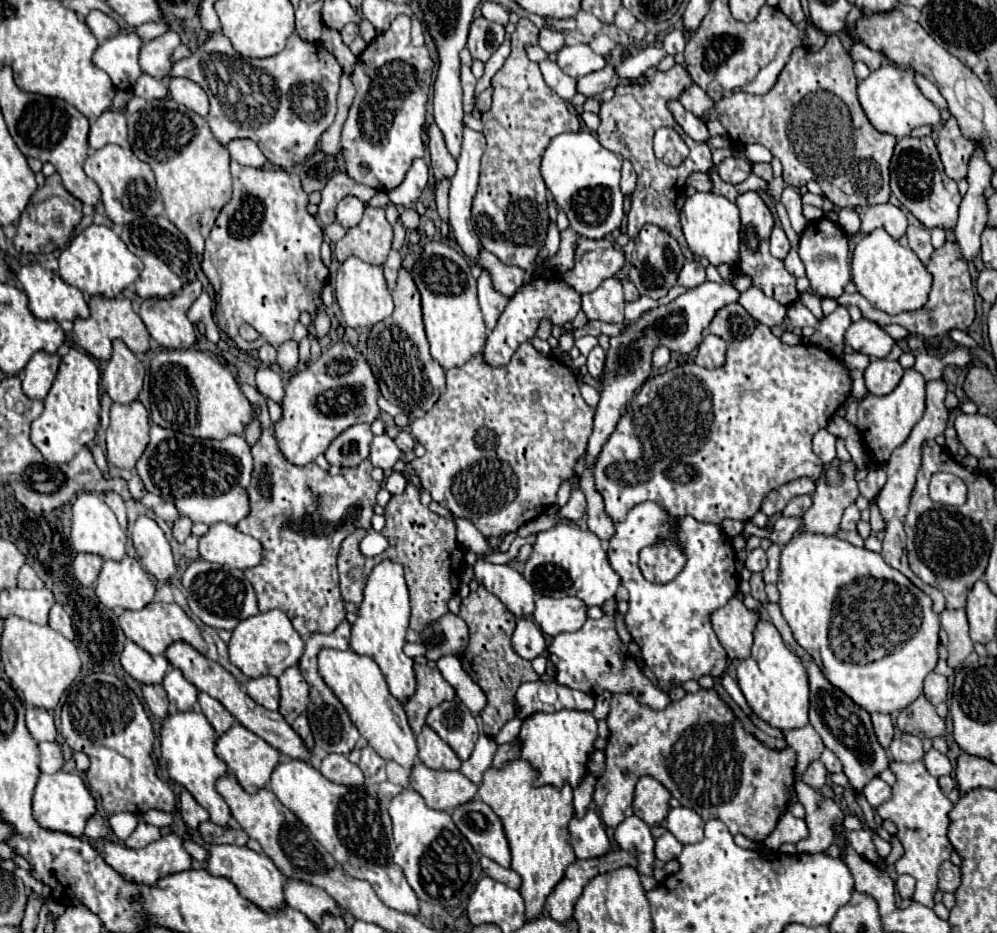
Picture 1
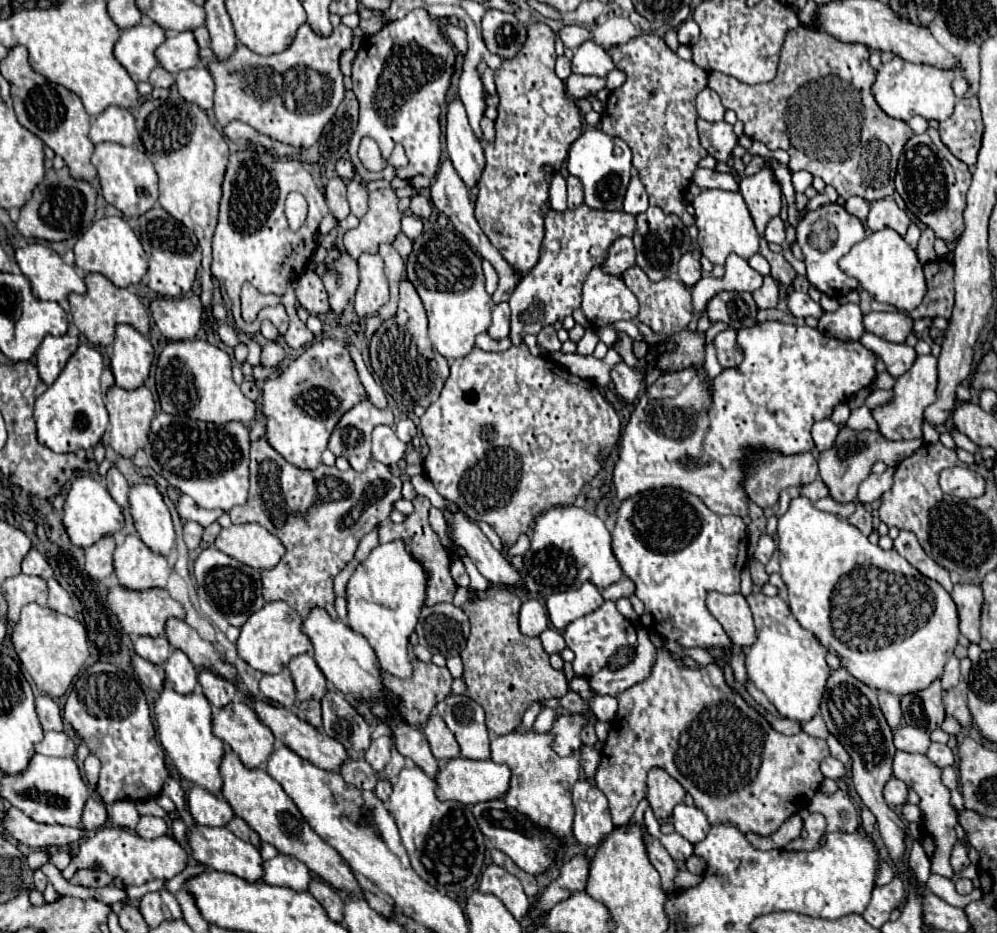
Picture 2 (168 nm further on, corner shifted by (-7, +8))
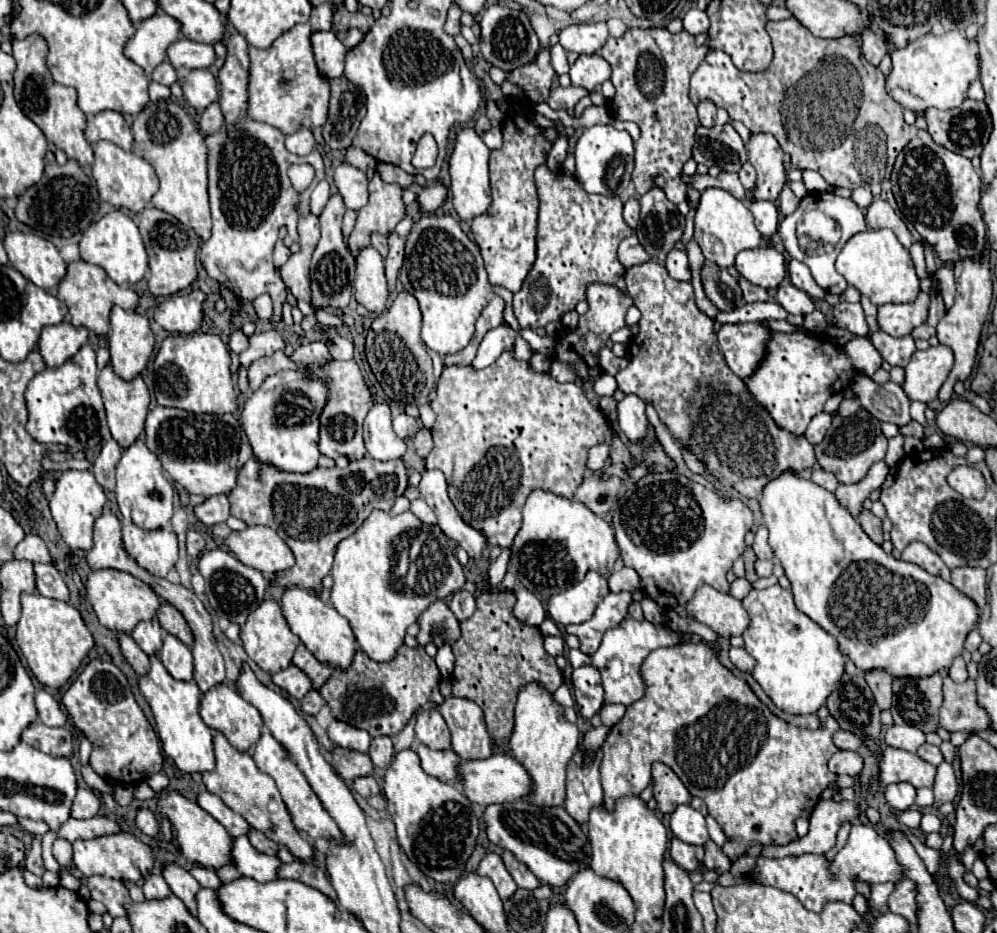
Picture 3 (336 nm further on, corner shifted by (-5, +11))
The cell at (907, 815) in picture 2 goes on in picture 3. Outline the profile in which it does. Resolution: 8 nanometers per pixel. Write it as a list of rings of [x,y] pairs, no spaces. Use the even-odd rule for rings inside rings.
[[[940,763],[938,765],[938,773],[936,773],[936,781],[934,781],[934,797],[933,807],[939,808],[946,801],[954,801],[958,793],[958,781],[954,775],[954,769],[950,763]]]

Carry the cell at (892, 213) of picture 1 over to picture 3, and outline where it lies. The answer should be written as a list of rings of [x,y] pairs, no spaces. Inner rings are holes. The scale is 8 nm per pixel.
[[[882,199],[872,201],[872,205],[866,209],[866,223],[872,229],[892,229],[894,235],[898,237],[898,241],[906,249],[910,249],[912,235],[910,235],[908,227],[904,225],[904,221],[894,213],[894,209],[886,201],[882,201]]]

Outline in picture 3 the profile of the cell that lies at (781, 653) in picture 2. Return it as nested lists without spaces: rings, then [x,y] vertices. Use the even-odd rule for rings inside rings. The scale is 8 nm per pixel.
[[[778,583],[762,591],[752,589],[742,599],[742,607],[750,617],[750,627],[742,633],[742,639],[746,653],[756,661],[752,677],[782,711],[796,715],[816,713],[840,681],[848,661],[838,649],[836,637],[798,611],[792,591],[782,589]]]

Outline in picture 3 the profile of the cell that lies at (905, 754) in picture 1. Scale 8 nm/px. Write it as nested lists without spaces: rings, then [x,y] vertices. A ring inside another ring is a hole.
[[[892,725],[888,727],[884,741],[890,747],[898,747],[904,751],[916,751],[924,743],[924,733],[910,725]]]

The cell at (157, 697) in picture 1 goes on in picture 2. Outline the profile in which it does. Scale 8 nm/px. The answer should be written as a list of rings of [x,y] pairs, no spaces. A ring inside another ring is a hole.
[[[134,656],[132,666],[134,666],[138,678],[140,678],[150,690],[160,692],[160,688],[164,688],[166,676],[164,676],[164,668],[162,668],[162,666],[150,664],[148,660],[144,660],[144,658],[140,658],[140,656]]]

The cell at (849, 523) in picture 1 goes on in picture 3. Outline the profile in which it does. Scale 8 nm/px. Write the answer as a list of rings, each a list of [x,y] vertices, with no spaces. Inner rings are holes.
[[[862,511],[858,515],[858,523],[862,525],[864,533],[878,545],[882,545],[882,523],[876,515],[872,515],[872,511]]]

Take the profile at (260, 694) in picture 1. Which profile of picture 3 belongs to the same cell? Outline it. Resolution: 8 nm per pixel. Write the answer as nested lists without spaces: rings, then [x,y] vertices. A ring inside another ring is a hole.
[[[290,665],[288,669],[274,673],[274,675],[272,675],[272,681],[274,681],[278,687],[282,687],[284,691],[288,691],[288,693],[290,693],[294,699],[298,699],[298,701],[302,701],[304,695],[312,689],[310,677],[308,677],[302,669],[298,669],[296,665]]]

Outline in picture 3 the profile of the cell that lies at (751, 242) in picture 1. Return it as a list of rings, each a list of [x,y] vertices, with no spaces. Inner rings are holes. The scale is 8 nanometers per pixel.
[[[750,133],[746,149],[750,157],[748,161],[758,173],[758,181],[756,181],[756,189],[752,197],[764,199],[764,201],[778,199],[786,183],[786,173],[782,165],[784,151],[778,145],[776,137],[770,133]]]

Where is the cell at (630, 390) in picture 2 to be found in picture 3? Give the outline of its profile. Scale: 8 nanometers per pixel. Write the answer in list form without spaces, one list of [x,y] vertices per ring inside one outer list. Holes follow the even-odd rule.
[[[626,395],[626,399],[618,403],[618,425],[630,443],[644,443],[650,429],[646,417],[646,403],[636,395]]]

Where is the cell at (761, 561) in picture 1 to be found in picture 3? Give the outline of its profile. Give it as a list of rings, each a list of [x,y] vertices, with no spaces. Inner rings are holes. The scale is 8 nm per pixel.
[[[760,525],[758,531],[754,533],[752,549],[754,549],[754,553],[756,553],[758,559],[772,559],[772,557],[774,557],[772,549],[770,549],[770,545],[768,545],[768,529],[766,529],[764,525]]]

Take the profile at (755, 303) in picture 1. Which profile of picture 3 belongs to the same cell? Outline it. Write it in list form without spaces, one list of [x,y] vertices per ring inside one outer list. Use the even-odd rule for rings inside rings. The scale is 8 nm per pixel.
[[[729,267],[726,270],[738,280],[738,285],[740,285],[740,289],[742,289],[742,297],[744,297],[746,303],[752,303],[752,301],[768,301],[766,289],[762,289],[762,287],[758,287],[758,285],[752,285],[750,281],[746,281],[735,267]]]

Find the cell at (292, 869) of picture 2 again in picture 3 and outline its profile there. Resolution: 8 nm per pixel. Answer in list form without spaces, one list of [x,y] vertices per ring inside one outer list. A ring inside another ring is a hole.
[[[246,835],[232,839],[230,861],[240,871],[240,875],[252,877],[260,883],[268,883],[268,881],[278,879],[278,867],[282,865],[282,861],[278,857],[270,857],[270,855],[256,851],[250,845]]]

